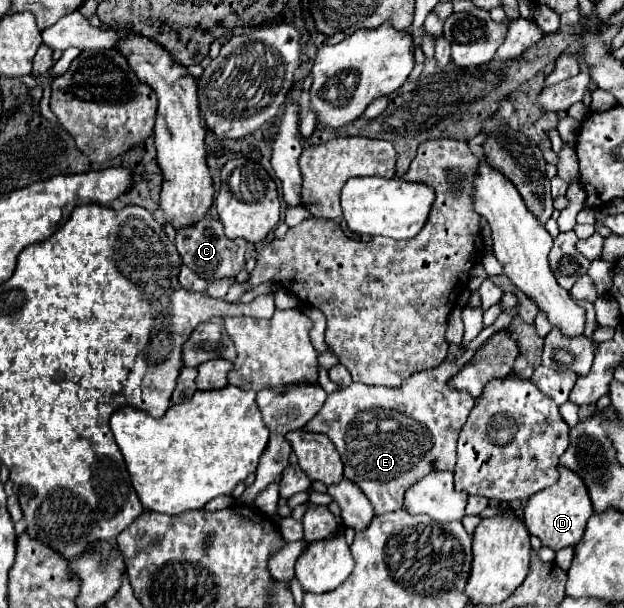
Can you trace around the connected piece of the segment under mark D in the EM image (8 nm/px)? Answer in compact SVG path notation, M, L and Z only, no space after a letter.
M559 466L559 480L551 488L545 488L533 494L523 506L523 522L529 534L541 538L543 546L549 546L553 550L575 546L583 538L587 520L591 518L591 514L593 514L593 508L583 480L565 466Z

